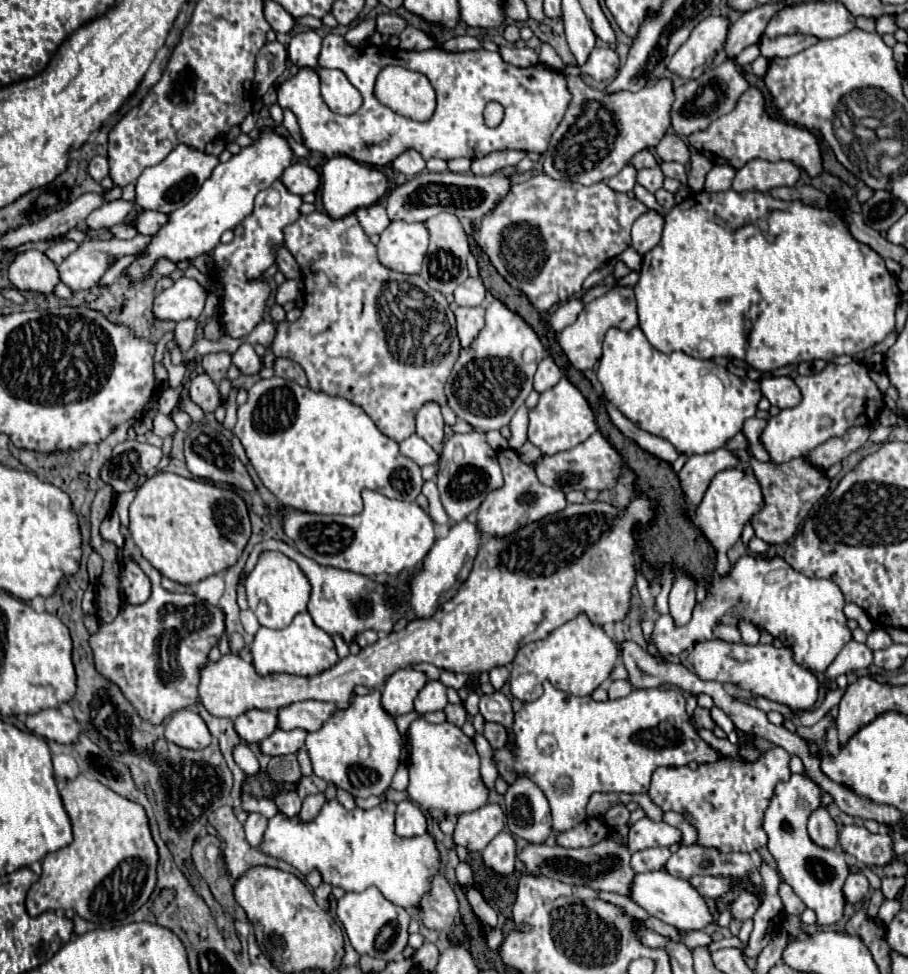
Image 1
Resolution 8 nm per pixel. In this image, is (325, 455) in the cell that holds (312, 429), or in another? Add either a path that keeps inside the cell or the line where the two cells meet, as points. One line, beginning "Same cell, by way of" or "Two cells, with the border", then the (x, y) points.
Same cell, by way of (307, 439)

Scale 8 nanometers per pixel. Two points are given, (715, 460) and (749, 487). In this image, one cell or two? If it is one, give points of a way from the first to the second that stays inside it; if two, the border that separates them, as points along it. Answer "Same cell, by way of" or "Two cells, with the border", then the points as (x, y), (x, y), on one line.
Two cells, with the border (695, 514), (714, 475), (720, 471), (733, 469), (738, 466)

